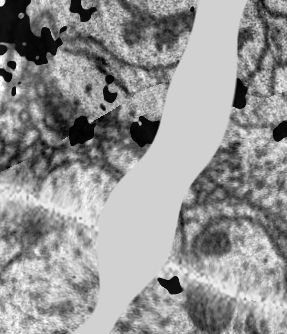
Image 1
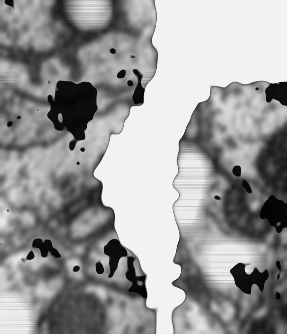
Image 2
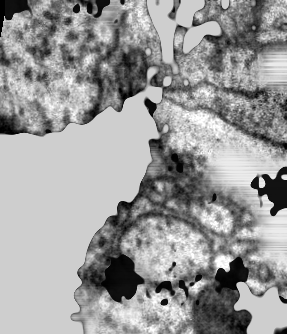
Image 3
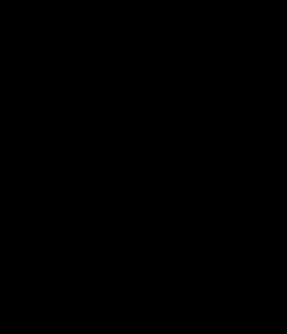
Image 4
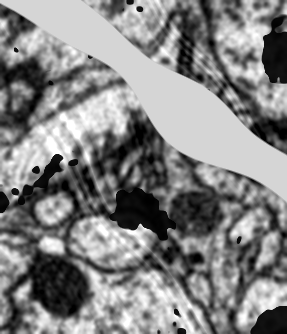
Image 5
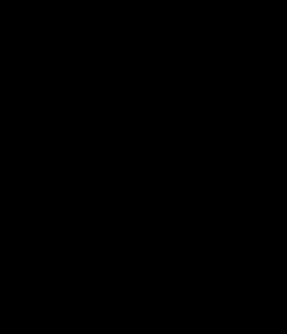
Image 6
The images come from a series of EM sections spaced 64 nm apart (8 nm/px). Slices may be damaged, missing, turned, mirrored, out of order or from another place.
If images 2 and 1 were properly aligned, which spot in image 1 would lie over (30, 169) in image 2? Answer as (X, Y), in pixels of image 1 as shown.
(262, 150)

